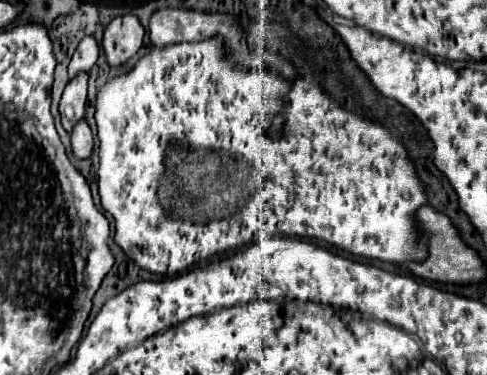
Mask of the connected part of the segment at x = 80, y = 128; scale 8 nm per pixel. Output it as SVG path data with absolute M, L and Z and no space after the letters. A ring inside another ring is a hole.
M82 119L80 123L74 125L74 129L70 133L70 139L72 139L72 151L78 159L86 159L92 153L94 139L92 139L92 133L90 133L90 127L88 127L86 119Z

